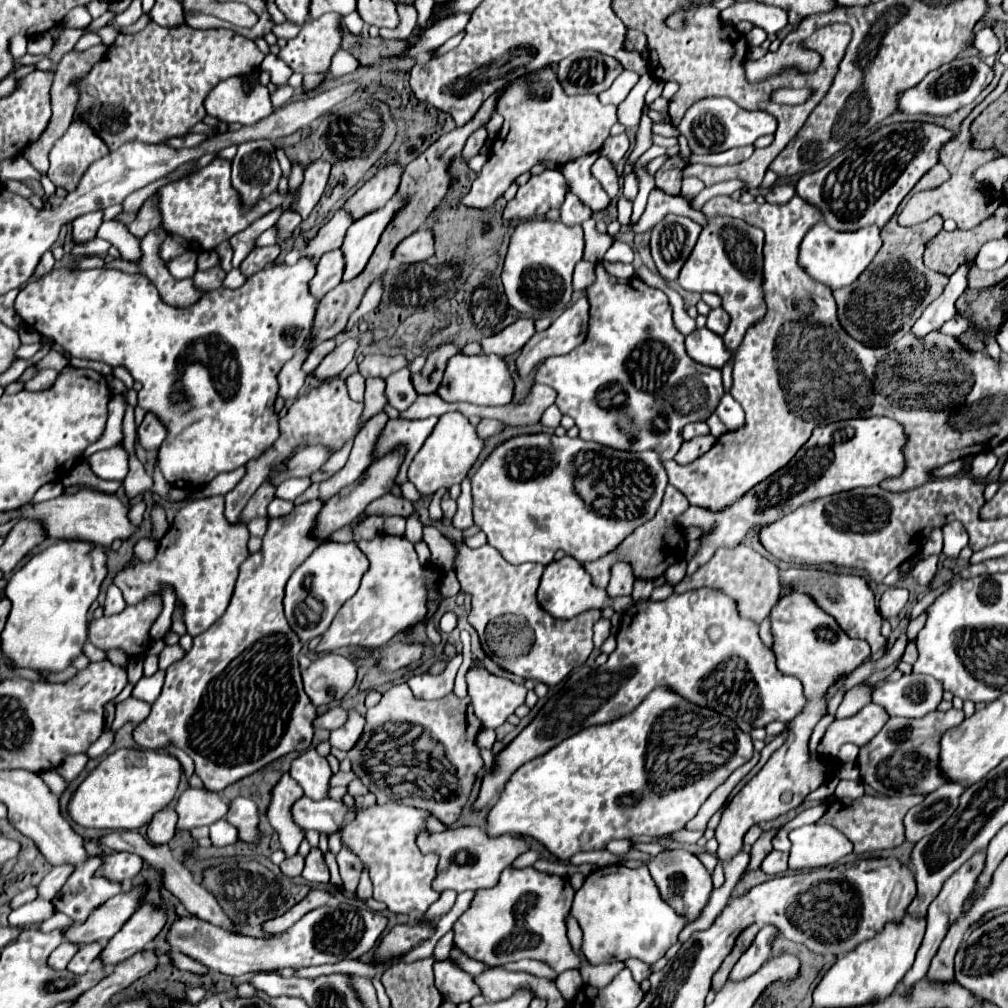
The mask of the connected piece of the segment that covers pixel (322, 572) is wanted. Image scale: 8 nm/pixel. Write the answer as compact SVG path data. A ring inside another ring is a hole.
M322 543L288 579L284 613L292 631L302 643L320 637L340 611L340 607L358 591L362 575L368 571L368 559L356 543Z

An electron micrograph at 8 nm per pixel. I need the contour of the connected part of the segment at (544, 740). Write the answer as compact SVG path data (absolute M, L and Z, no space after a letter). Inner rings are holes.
M700 587L680 595L674 593L664 601L648 599L634 603L630 609L622 613L622 623L616 633L616 641L618 641L616 651L608 657L608 661L602 667L588 669L586 665L582 665L574 669L570 673L570 679L564 683L562 691L550 697L546 707L542 707L542 713L538 713L536 719L496 757L494 771L484 775L478 801L474 803L476 811L480 811L484 805L496 799L500 789L504 789L506 781L510 779L510 775L526 761L544 755L554 745L576 735L584 727L620 719L622 715L634 711L652 689L662 685L672 687L672 691L678 691L678 695L690 699L700 707L710 707L730 719L736 719L740 729L746 733L750 733L754 727L766 727L770 721L778 719L782 723L788 723L788 719L794 719L794 715L798 715L798 711L802 711L802 707L806 705L802 683L778 671L774 651L770 651L758 637L758 625L752 619L742 617L738 613L736 601L718 589Z

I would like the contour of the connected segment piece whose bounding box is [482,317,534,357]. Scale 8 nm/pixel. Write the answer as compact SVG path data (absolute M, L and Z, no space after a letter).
M522 317L512 325L508 325L506 329L502 329L500 333L482 339L482 349L484 353L496 353L500 357L506 357L520 351L530 341L532 335L534 335L534 319Z

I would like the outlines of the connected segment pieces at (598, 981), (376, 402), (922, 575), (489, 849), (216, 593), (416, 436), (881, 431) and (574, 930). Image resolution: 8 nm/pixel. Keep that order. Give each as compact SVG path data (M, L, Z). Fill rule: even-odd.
M586 959L586 971L582 971L582 977L584 977L584 983L586 985L592 985L592 987L606 987L616 973L620 973L626 965L624 963L608 963L608 965L598 965L598 967L592 967Z
M368 377L366 379L366 399L364 399L364 413L362 413L362 421L367 422L376 413L380 413L380 409L386 405L386 397L384 397L384 379L378 377Z
M930 555L926 559L916 561L916 565L912 567L912 577L920 583L920 585L928 585L936 573L936 563L938 563L938 555Z
M458 827L458 829L448 829L444 833L432 833L432 835L422 833L418 837L418 847L426 853L434 851L440 855L434 889L436 891L454 889L458 893L494 887L500 879L500 873L506 867L510 867L516 857L520 857L530 849L530 845L522 837L510 837L510 835L490 837L480 827Z
M208 497L208 499L200 499L200 501L190 501L188 507L182 507L176 513L168 531L158 541L156 557L150 563L140 563L140 565L134 565L134 567L126 567L124 571L120 571L114 577L114 585L122 591L126 605L136 605L136 603L144 601L146 597L162 595L162 589L168 587L168 577L170 577L170 587L176 593L176 601L180 601L182 607L184 607L182 621L184 621L188 633L194 637L194 635L206 631L226 611L226 607L230 603L230 597L232 597L232 591L234 591L236 577L238 577L238 567L250 555L248 547L246 547L248 537L250 537L250 533L248 533L246 525L226 523L224 497Z
M428 417L428 419L416 419L416 421L404 421L404 419L390 419L384 427L384 431L378 437L376 443L376 451L374 451L374 459L386 455L386 451L392 451L396 445L404 443L408 447L406 459L400 467L400 473L396 477L396 483L404 483L408 481L406 471L410 465L410 459L414 459L414 453L418 453L418 449L424 445L426 437L432 433L434 425L438 423L438 417Z
M858 417L816 427L812 437L800 447L800 451L782 471L776 471L770 479L762 481L758 487L754 487L754 491L750 491L750 495L744 495L734 507L720 511L718 515L702 511L702 507L688 507L678 517L676 523L680 523L680 527L696 525L704 529L704 535L700 539L702 545L694 559L688 563L688 575L704 563L708 563L718 547L740 545L740 541L756 527L780 519L782 515L798 509L810 499L828 497L856 487L880 485L884 479L902 475L902 469L906 465L902 453L906 439L908 437L904 433L904 427L888 417ZM710 527L714 527L712 533L708 533Z
M568 915L568 919L566 919L566 925L568 925L568 939L570 943L572 943L572 947L574 947L574 951L584 959L584 955L578 951L578 947L580 947L580 941L582 941L582 933L580 933L580 927L578 927L578 921L572 917L572 915Z

